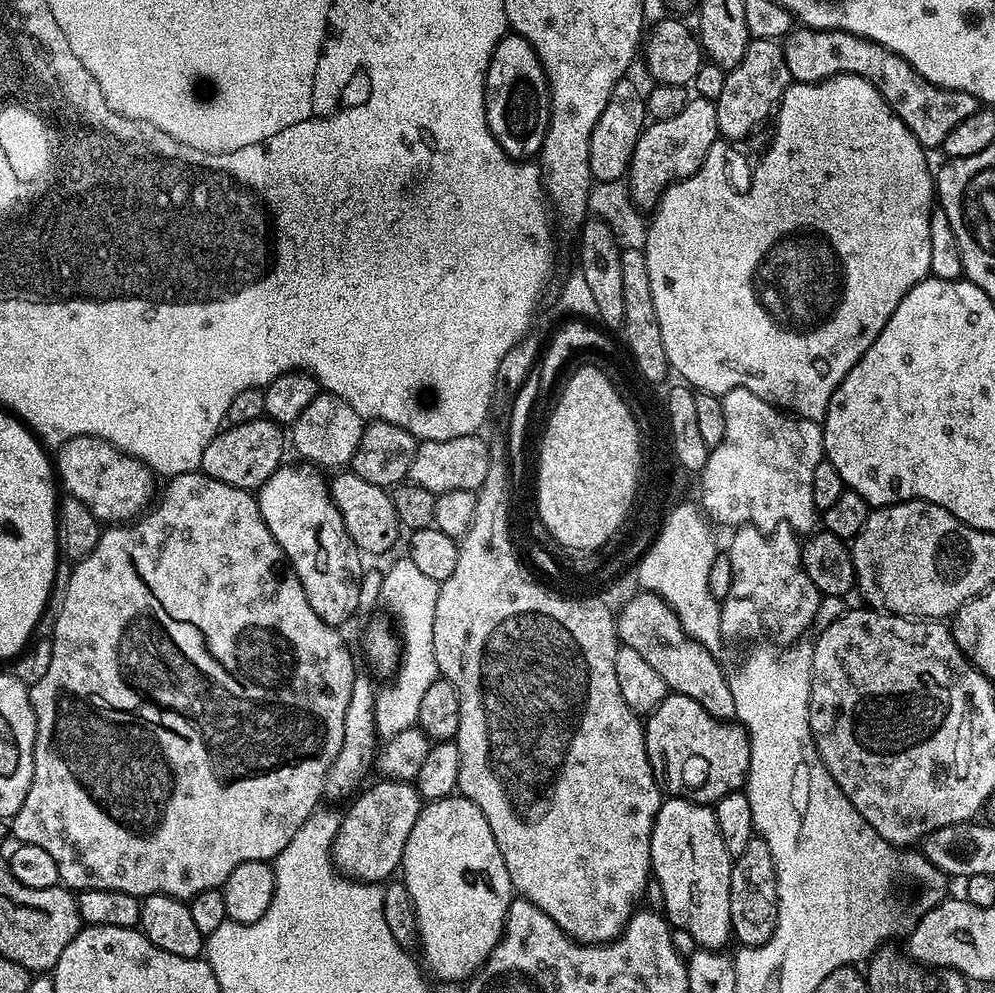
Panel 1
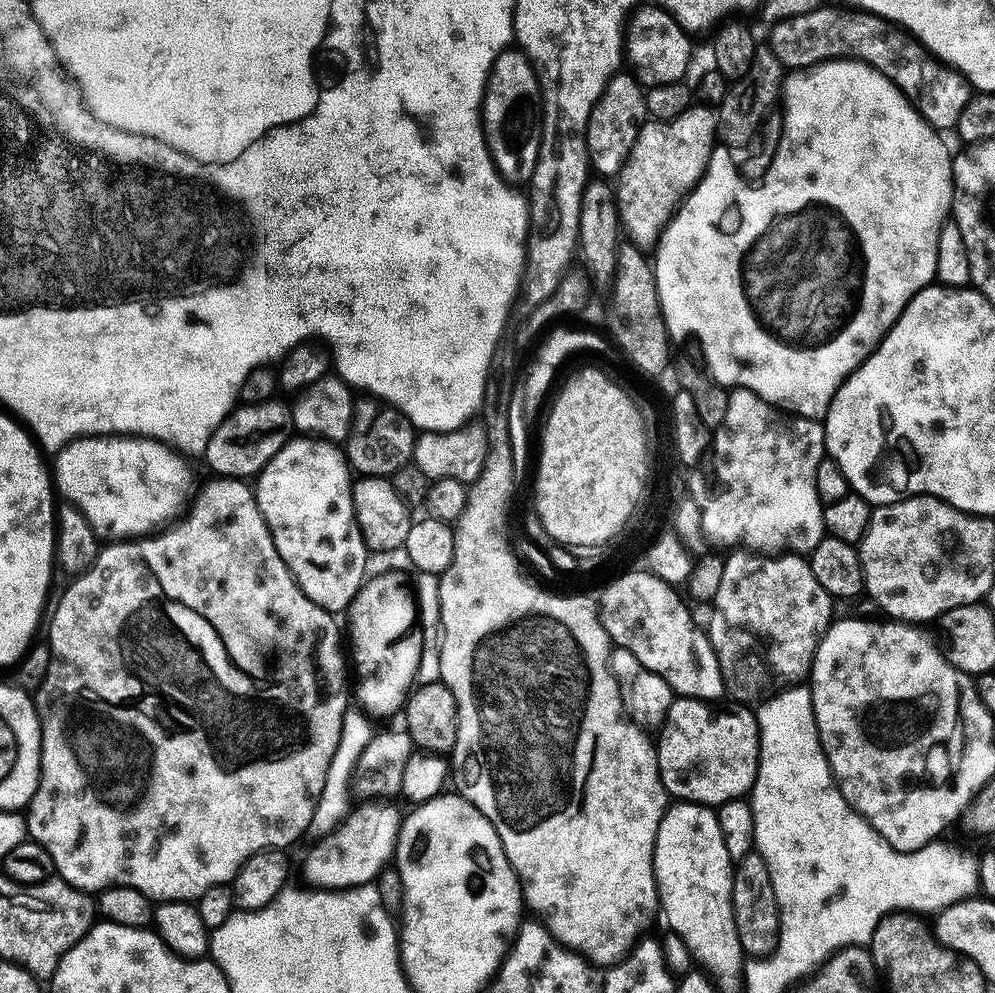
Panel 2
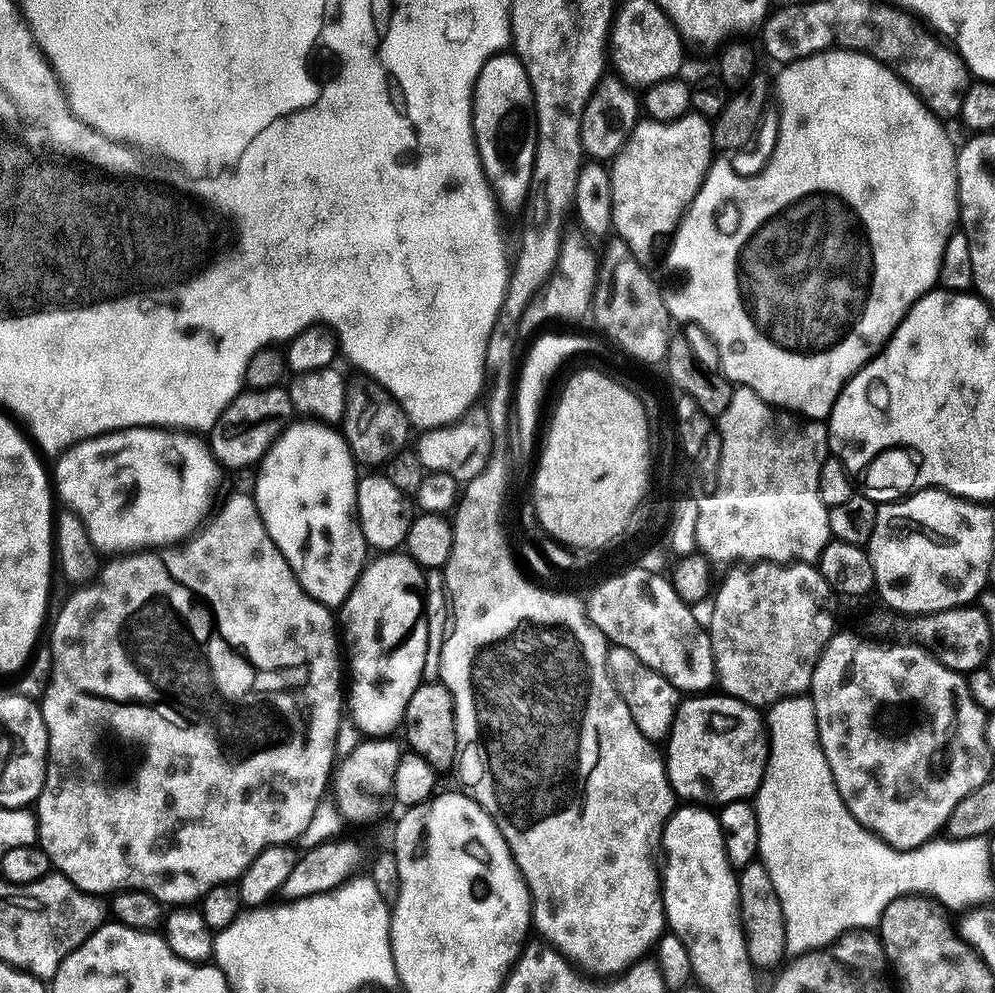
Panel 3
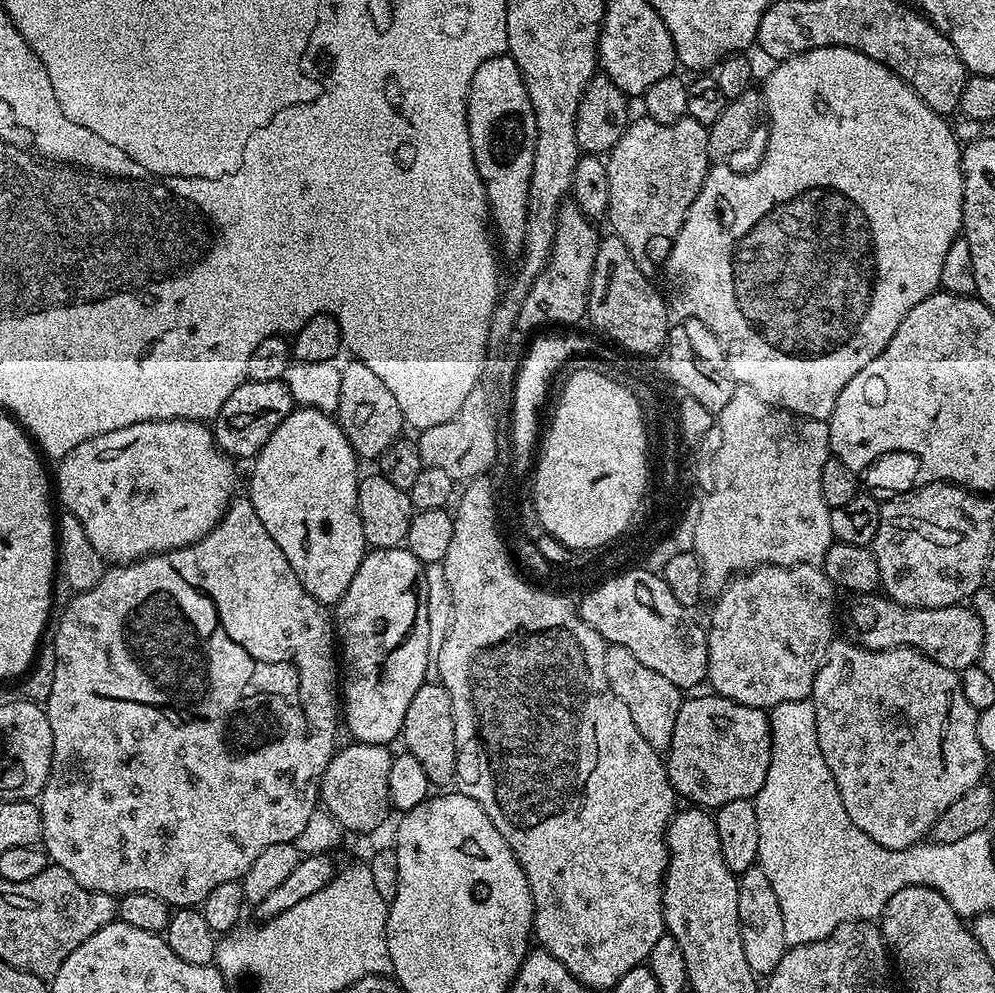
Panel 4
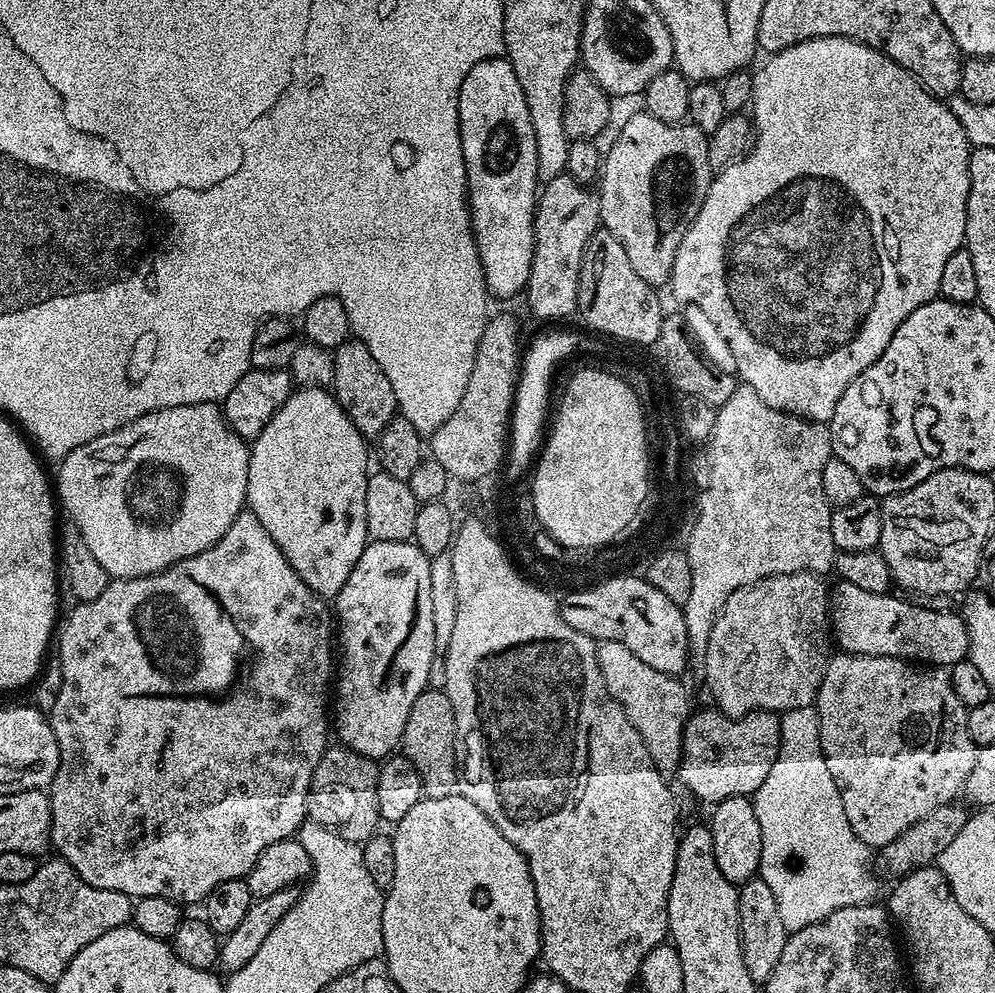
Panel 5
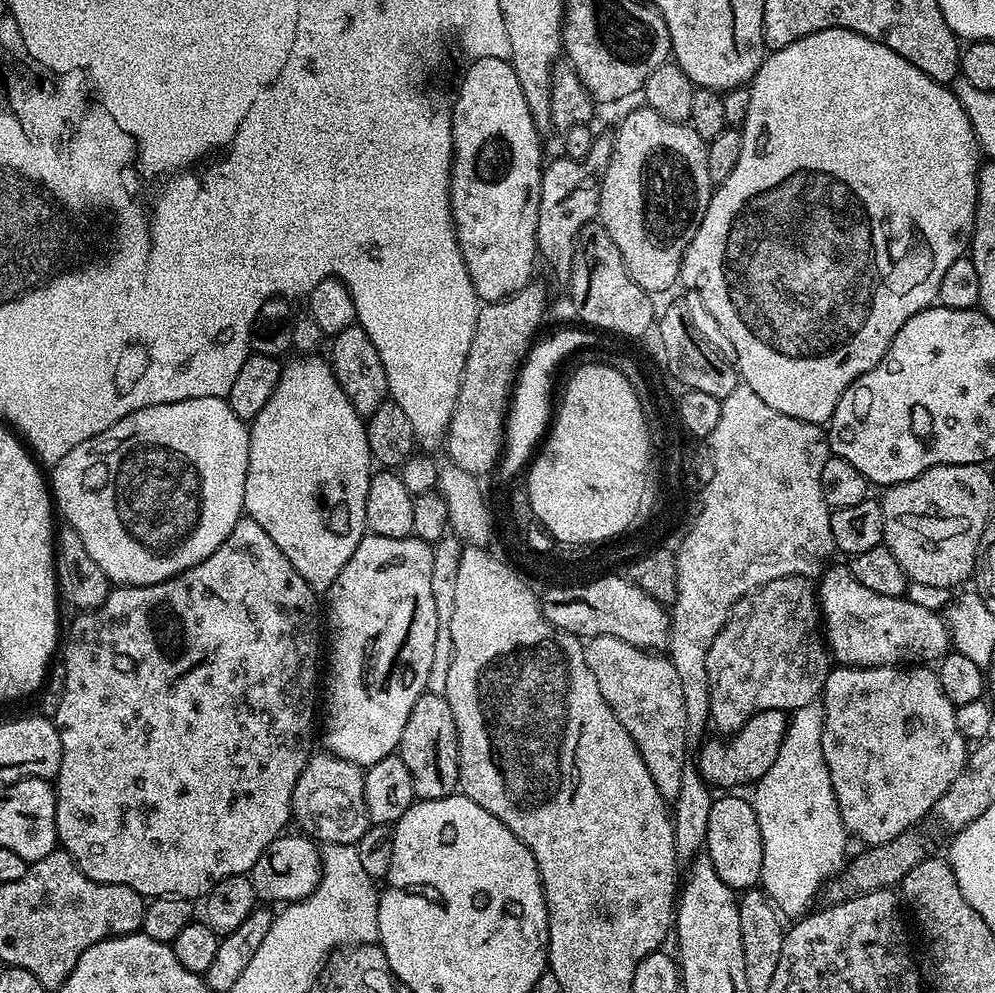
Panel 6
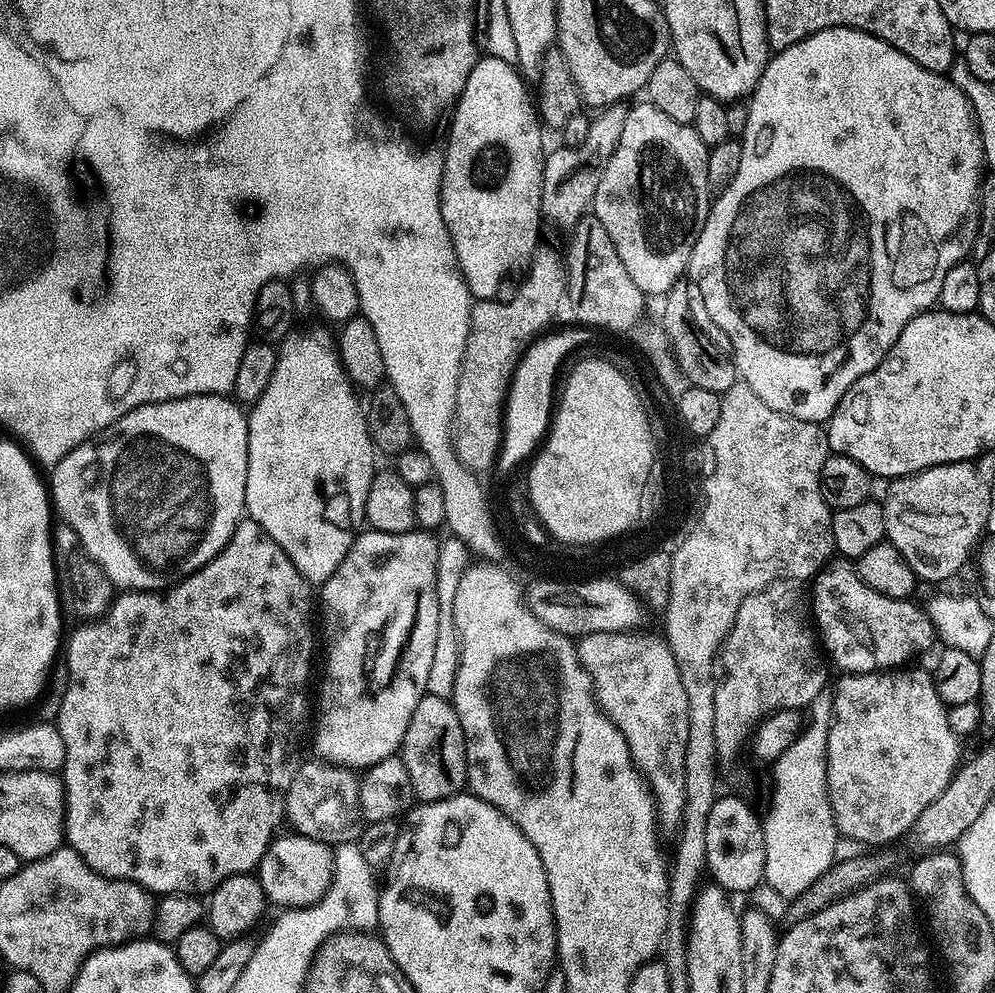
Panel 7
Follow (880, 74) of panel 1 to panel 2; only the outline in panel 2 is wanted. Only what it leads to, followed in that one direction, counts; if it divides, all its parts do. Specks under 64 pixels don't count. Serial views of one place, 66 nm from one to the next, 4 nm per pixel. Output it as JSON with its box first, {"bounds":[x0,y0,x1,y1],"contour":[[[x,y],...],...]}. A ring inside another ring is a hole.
{"bounds":[767,6,974,130],"contour":[[[818,6],[813,12],[798,14],[771,25],[767,47],[788,70],[813,68],[826,60],[860,60],[870,64],[907,97],[921,119],[935,130],[955,129],[962,110],[974,89],[958,72],[937,64],[912,38],[871,14],[848,14]]]}

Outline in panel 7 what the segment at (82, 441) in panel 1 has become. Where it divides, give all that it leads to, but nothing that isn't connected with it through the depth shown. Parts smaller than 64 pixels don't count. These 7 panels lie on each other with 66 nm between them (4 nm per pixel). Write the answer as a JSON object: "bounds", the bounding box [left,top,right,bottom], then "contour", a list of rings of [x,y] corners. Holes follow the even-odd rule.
{"bounds":[50,394,248,592],"contour":[[[224,394],[210,396],[184,396],[180,400],[163,400],[157,404],[143,404],[130,408],[124,416],[117,417],[109,428],[97,436],[80,444],[66,458],[62,458],[51,469],[50,504],[55,515],[63,523],[69,524],[78,534],[86,554],[111,578],[113,585],[120,590],[133,592],[155,592],[170,588],[190,574],[194,574],[206,562],[210,562],[226,546],[234,534],[237,522],[245,515],[246,470],[248,469],[248,417],[235,399]]]}

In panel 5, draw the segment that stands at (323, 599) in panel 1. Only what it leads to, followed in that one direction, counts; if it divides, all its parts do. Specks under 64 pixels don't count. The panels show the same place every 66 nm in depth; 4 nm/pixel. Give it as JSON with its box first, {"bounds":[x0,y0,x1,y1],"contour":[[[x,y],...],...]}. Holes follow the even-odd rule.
{"bounds":[247,386,370,598],"contour":[[[300,386],[293,390],[286,398],[286,402],[282,402],[282,406],[270,418],[270,422],[266,422],[262,434],[258,434],[250,444],[247,507],[258,518],[258,522],[262,522],[262,526],[266,526],[270,538],[274,538],[278,550],[282,550],[282,554],[290,562],[290,566],[294,566],[294,570],[302,578],[302,582],[306,582],[306,586],[310,586],[310,590],[321,598],[334,598],[340,593],[346,578],[350,578],[350,570],[354,570],[358,558],[362,558],[362,550],[370,542],[366,526],[366,486],[370,467],[368,468],[368,448],[364,444],[367,444],[366,437],[358,431],[354,422],[350,422],[350,418],[342,410],[335,395],[324,386]]]}

